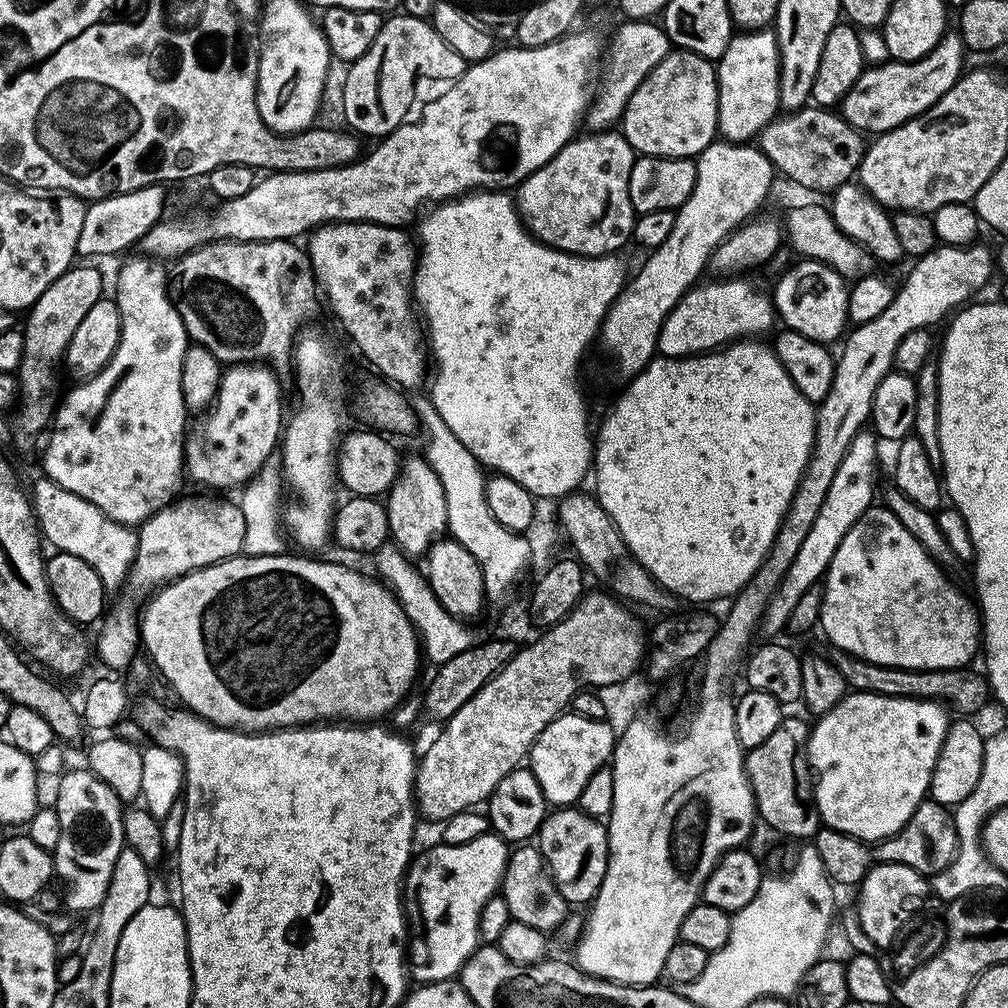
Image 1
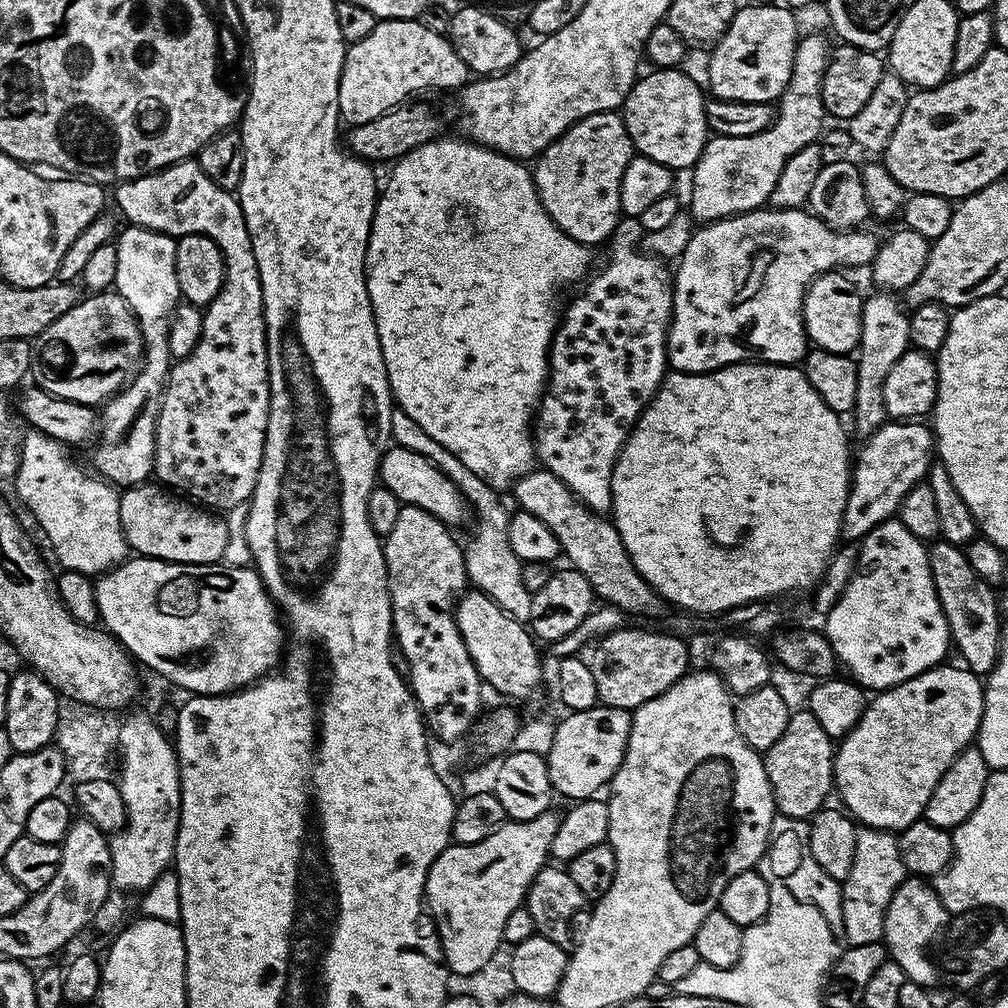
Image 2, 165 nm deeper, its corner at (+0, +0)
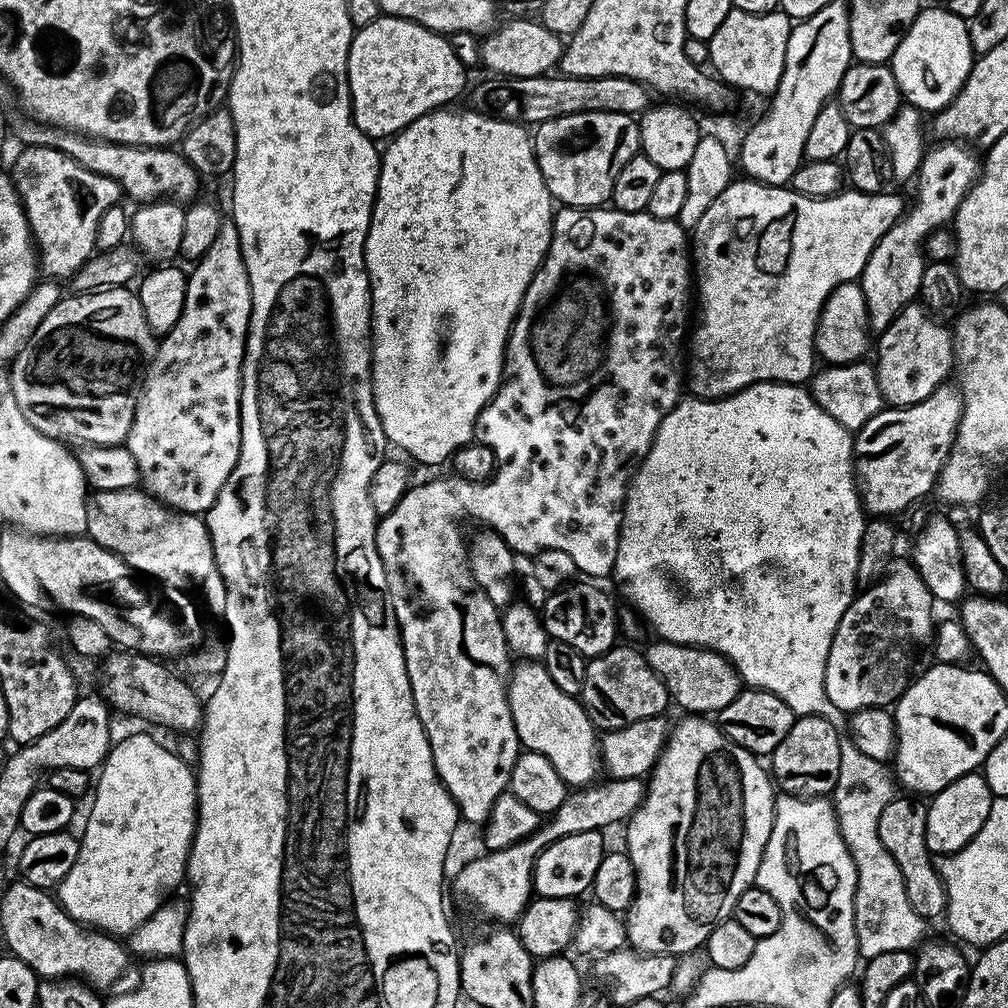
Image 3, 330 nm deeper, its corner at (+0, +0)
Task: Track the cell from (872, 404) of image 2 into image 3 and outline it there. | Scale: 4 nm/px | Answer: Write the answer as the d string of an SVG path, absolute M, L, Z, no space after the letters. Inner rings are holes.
M940 142L937 148L929 147L925 151L924 159L920 164L918 179L915 181L915 184L917 183L916 205L913 208L911 205L901 216L899 222L882 237L878 242L878 246L874 246L874 250L870 254L870 258L866 262L858 281L862 294L866 298L868 323L873 333L883 334L887 332L891 324L900 316L900 313L919 297L922 278L924 277L928 237L953 223L962 198L966 198L966 194L972 189L972 185L976 183L982 164L978 156L976 160L975 154L977 155L964 142Z

